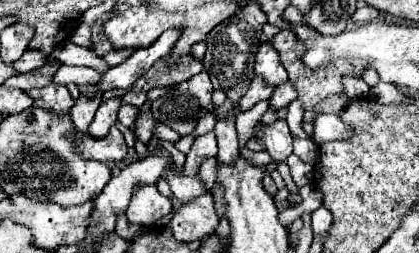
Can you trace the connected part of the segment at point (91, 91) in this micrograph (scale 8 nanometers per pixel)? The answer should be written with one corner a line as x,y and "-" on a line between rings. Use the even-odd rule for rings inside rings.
165,31
157,43
153,43
153,47
145,47
145,51
135,51
135,55
131,55
127,61
123,61
121,65
117,67
111,67
105,75
103,75
103,81
97,83
97,85
85,85
85,87
79,87
81,93
93,97
97,89
101,91
109,91
109,89
127,89
131,87
145,71
149,71
149,67
165,57
173,43
177,43
177,35
181,35
181,31

